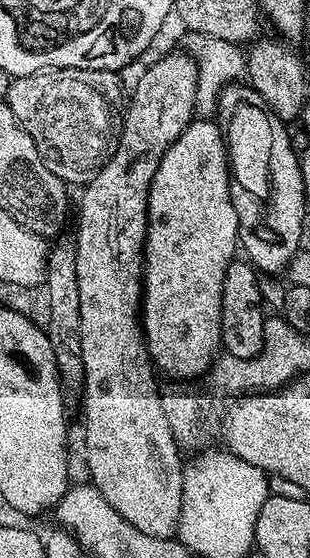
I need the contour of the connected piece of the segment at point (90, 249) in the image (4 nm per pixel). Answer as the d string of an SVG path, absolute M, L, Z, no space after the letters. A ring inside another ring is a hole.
M189 52L186 53L170 53L167 57L160 58L155 65L148 66L146 74L139 79L134 94L131 97L129 94L128 104L125 106L122 118L122 131L118 134L118 144L114 146L110 158L106 160L105 167L81 190L82 202L78 205L78 241L73 242L76 251L76 280L80 286L80 355L84 359L84 371L86 372L80 394L80 406L82 405L82 421L86 424L86 465L90 468L89 480L98 488L100 495L104 495L104 499L112 503L114 510L124 515L124 519L128 519L132 527L136 527L136 531L144 531L144 535L153 537L168 538L175 536L180 519L184 457L177 443L174 442L172 428L168 425L165 409L161 406L162 393L160 388L158 389L157 381L159 378L156 376L154 363L150 360L150 352L146 350L140 310L142 308L142 267L146 243L146 208L150 184L160 167L160 159L164 159L168 147L172 147L172 143L176 143L179 135L190 126L191 121L195 120L194 104L200 101L198 62Z

